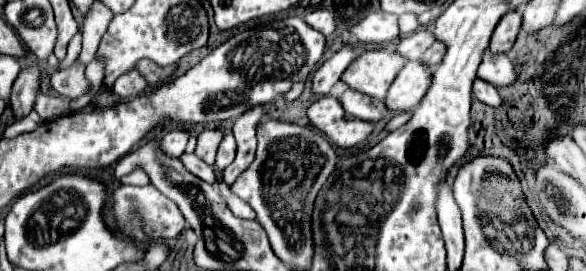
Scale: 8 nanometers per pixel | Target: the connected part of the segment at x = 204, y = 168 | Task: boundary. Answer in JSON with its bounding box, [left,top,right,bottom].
[181,154,217,184]

